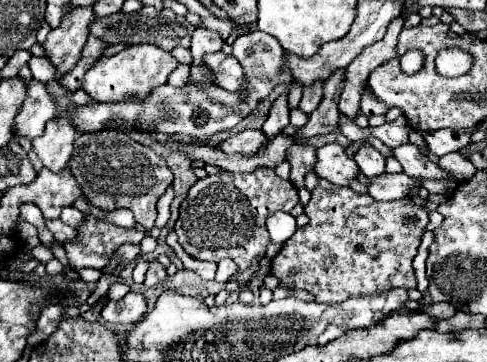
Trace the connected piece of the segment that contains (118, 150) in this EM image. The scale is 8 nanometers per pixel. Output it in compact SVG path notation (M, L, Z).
M100 130L88 132L76 138L72 160L66 168L80 184L84 198L90 206L102 212L114 212L118 208L132 210L138 224L152 230L156 220L156 204L173 182L173 174L165 159L149 147L142 146L126 132Z

